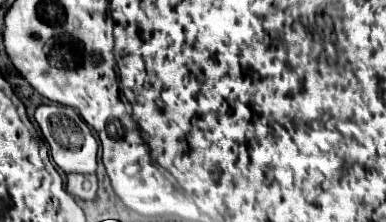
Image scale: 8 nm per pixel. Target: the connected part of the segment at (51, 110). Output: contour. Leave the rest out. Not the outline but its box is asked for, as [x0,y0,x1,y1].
[34,105,98,173]

